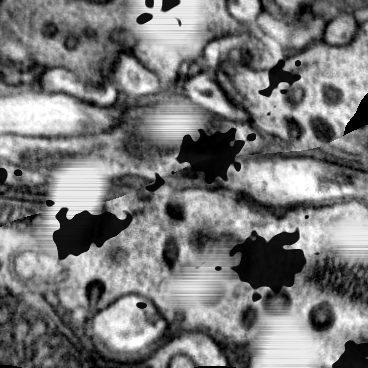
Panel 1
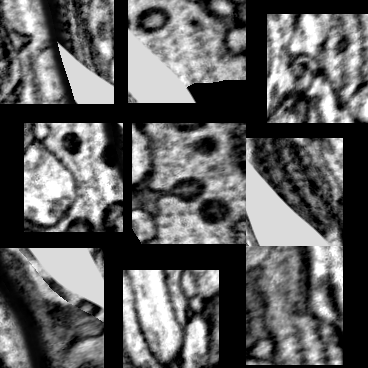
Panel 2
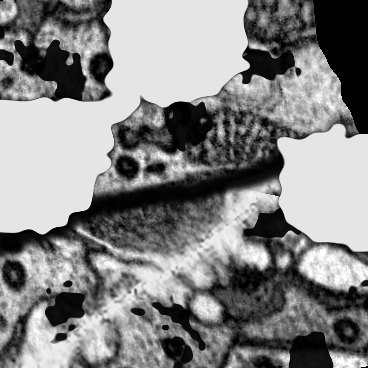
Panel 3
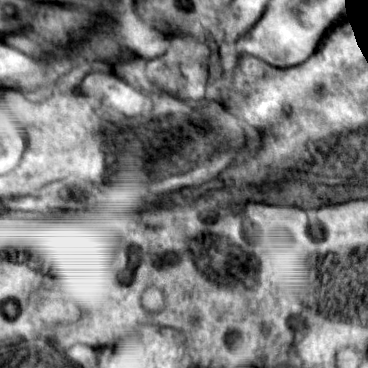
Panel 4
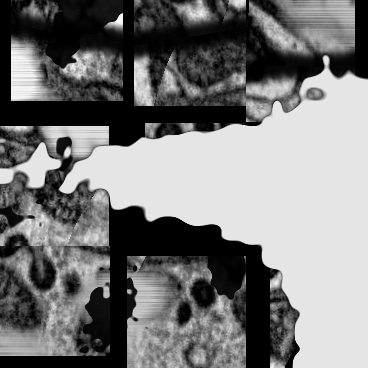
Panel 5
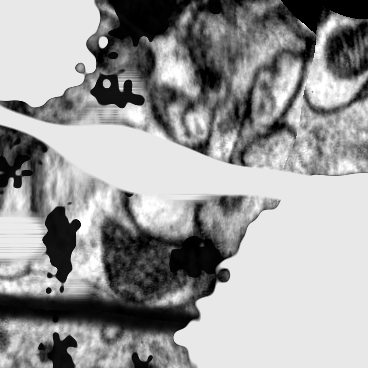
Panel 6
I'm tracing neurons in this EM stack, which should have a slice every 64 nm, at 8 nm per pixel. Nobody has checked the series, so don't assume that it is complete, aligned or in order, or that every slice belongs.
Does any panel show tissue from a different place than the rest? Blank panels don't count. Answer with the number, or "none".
none

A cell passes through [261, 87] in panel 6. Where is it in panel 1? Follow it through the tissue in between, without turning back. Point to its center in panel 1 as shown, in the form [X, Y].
[246, 6]

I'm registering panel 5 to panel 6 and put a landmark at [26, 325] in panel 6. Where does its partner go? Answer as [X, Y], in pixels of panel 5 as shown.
[45, 233]

